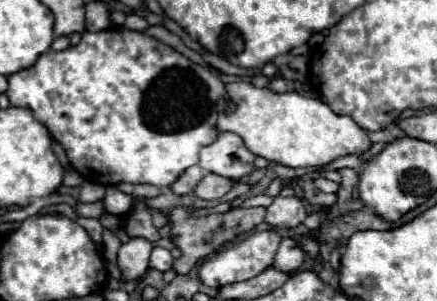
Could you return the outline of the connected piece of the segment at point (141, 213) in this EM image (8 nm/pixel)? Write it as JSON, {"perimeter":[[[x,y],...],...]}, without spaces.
{"perimeter":[[[135,202],[135,210],[125,220],[125,232],[129,234],[129,238],[141,236],[151,242],[159,240],[157,228],[151,224],[151,212],[145,208],[145,204],[139,204],[139,202]]]}

